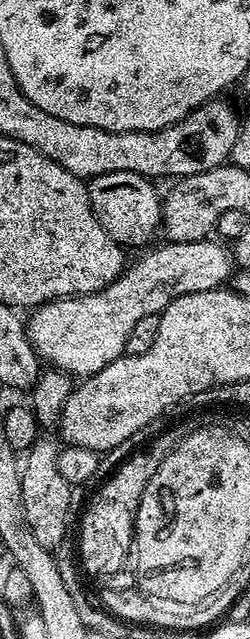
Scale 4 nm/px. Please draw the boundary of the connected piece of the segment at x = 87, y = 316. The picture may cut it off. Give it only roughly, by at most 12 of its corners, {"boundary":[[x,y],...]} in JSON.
{"boundary":[[211,238],[153,246],[93,295],[41,303],[41,360],[72,377],[125,354],[134,325],[178,295],[223,288]]}

